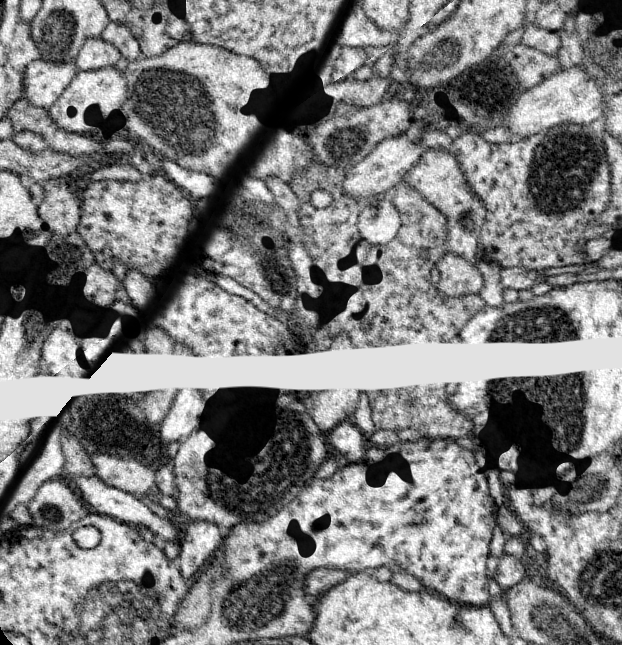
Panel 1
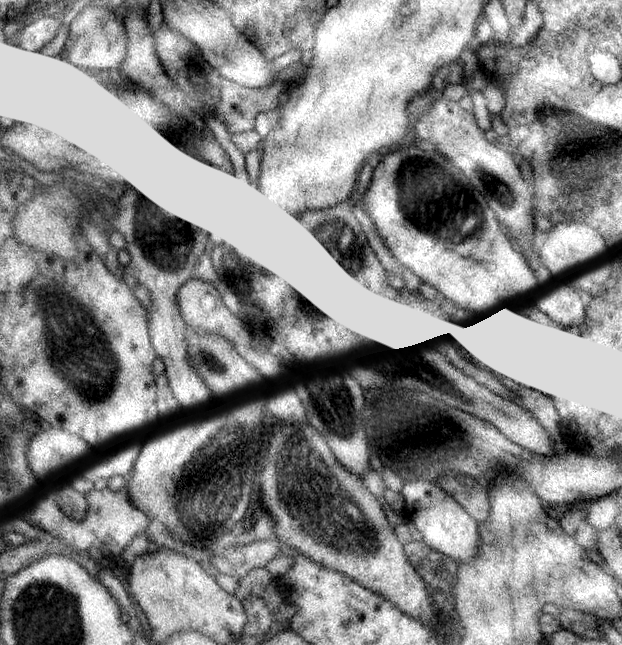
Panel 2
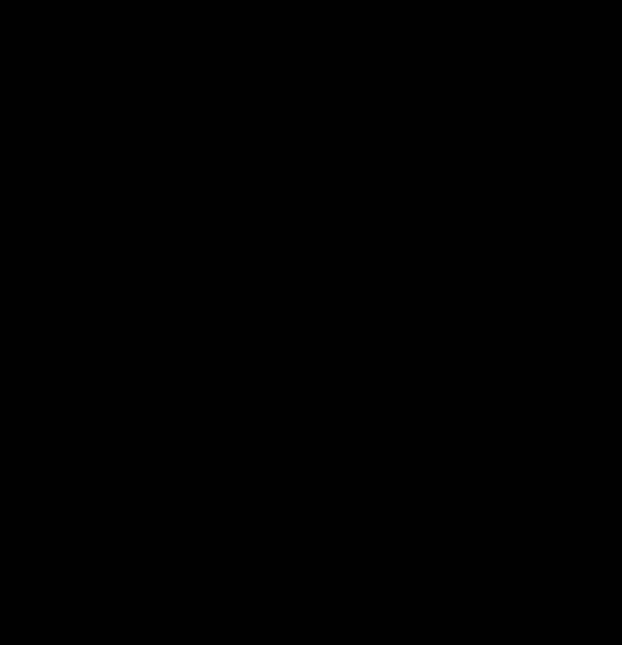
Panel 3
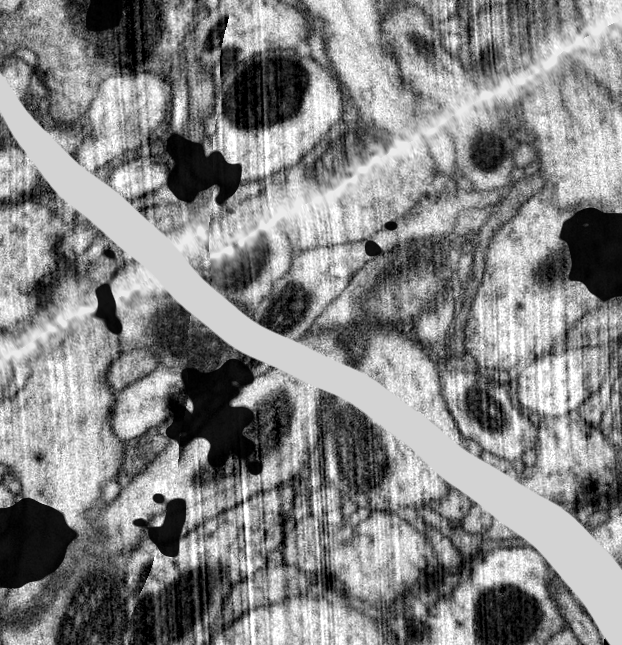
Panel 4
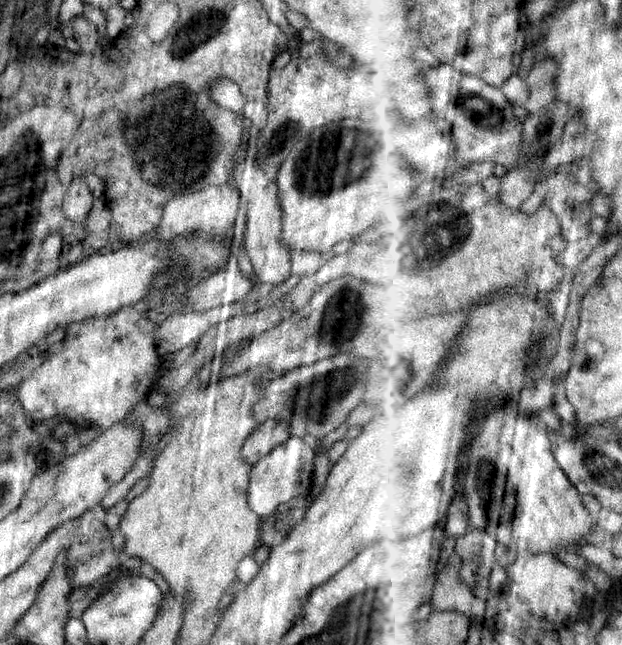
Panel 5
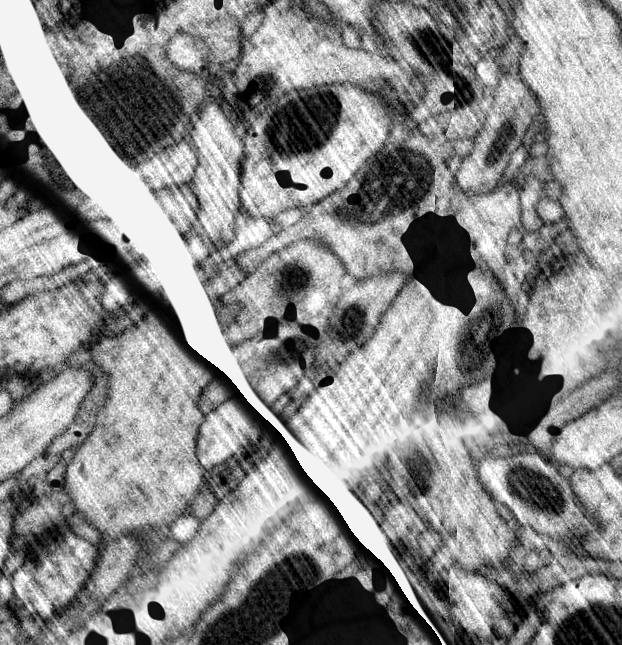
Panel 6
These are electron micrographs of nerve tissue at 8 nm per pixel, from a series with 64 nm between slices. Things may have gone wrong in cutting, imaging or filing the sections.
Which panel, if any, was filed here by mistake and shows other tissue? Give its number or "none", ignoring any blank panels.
1

